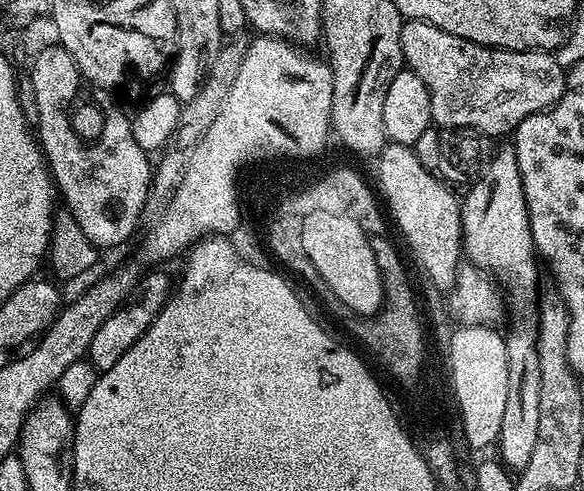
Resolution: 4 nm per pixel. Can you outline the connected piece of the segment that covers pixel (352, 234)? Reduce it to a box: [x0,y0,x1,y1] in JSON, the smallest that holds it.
[301,212,383,317]

